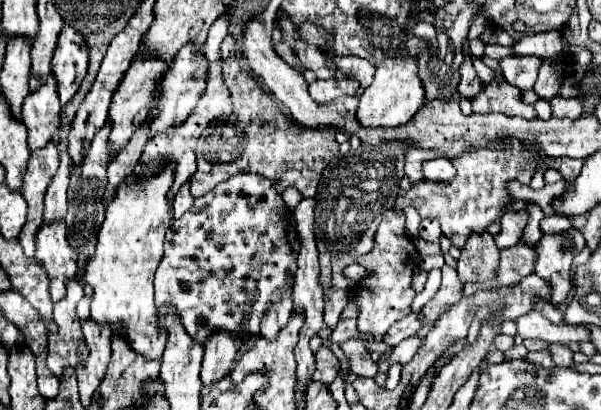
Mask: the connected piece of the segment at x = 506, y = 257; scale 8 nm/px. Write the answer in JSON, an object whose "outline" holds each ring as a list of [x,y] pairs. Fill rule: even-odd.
{"outline":[[[520,239],[516,245],[500,251],[500,263],[496,267],[496,277],[484,283],[466,283],[464,295],[472,295],[478,289],[498,289],[498,287],[516,285],[526,275],[534,273],[534,261],[536,261],[534,245],[528,245],[524,243],[524,239]]]}

